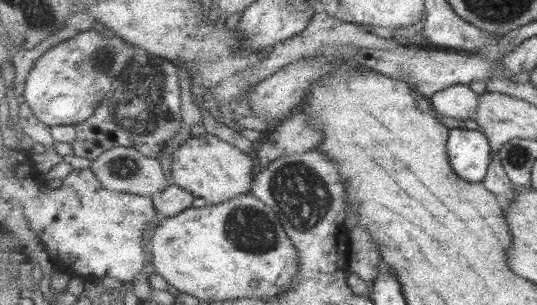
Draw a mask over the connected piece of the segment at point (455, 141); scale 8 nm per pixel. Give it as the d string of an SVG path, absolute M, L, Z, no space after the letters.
M452 128L448 153L456 174L471 183L483 183L492 164L488 135L482 131Z

